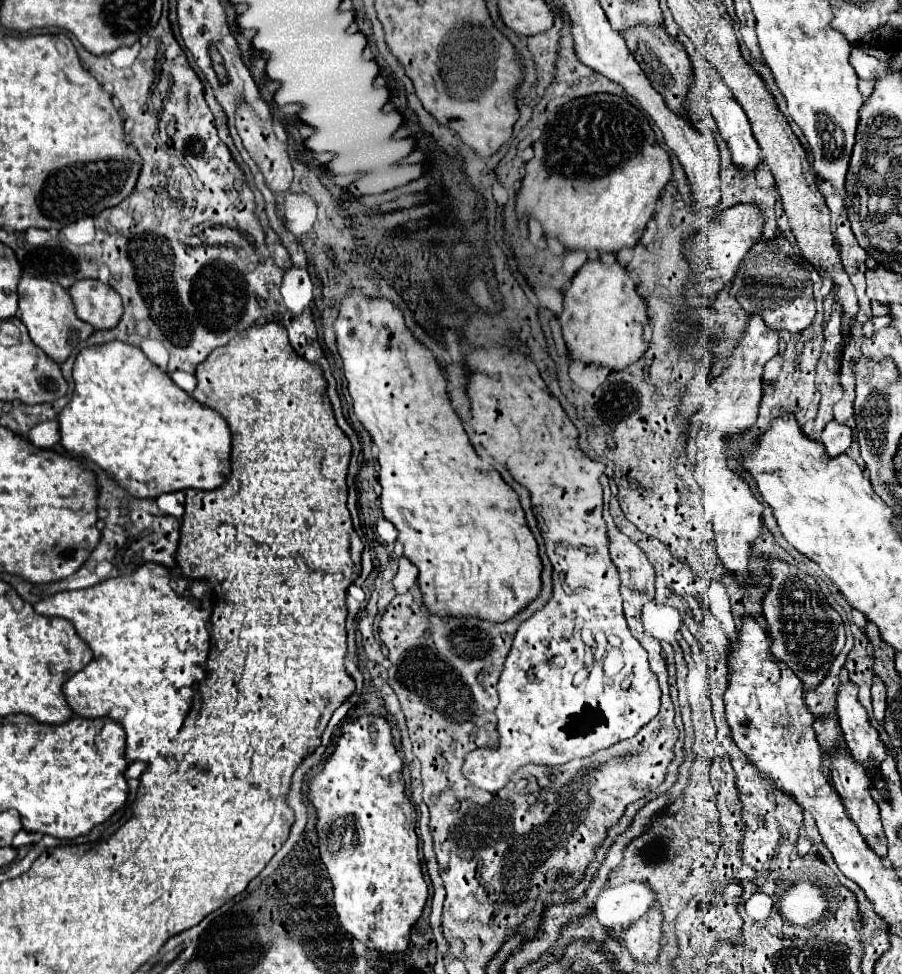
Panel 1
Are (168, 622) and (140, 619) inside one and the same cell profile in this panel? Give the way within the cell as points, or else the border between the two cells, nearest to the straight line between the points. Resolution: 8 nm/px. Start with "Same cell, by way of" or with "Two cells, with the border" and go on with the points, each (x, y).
Same cell, by way of (155, 625), (148, 621)

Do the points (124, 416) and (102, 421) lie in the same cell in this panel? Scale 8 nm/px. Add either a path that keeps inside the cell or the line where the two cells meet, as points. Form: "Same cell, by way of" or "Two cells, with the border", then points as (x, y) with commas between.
Same cell, by way of (113, 420)

